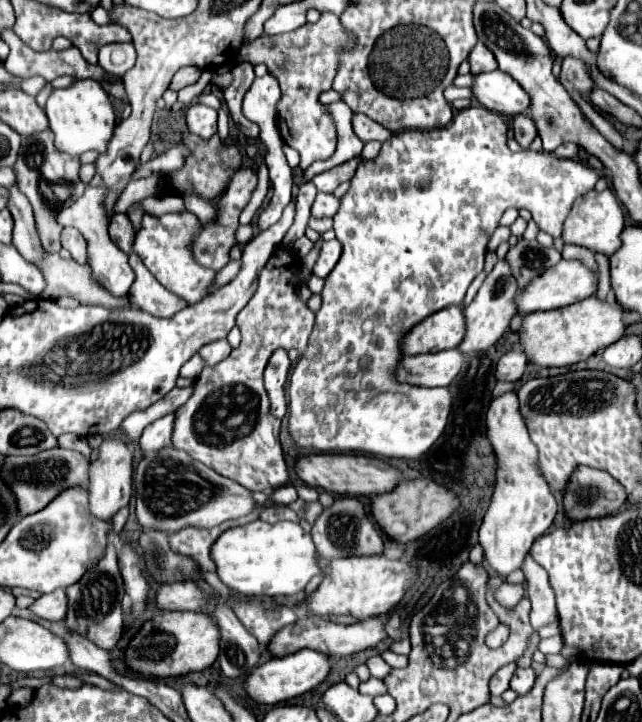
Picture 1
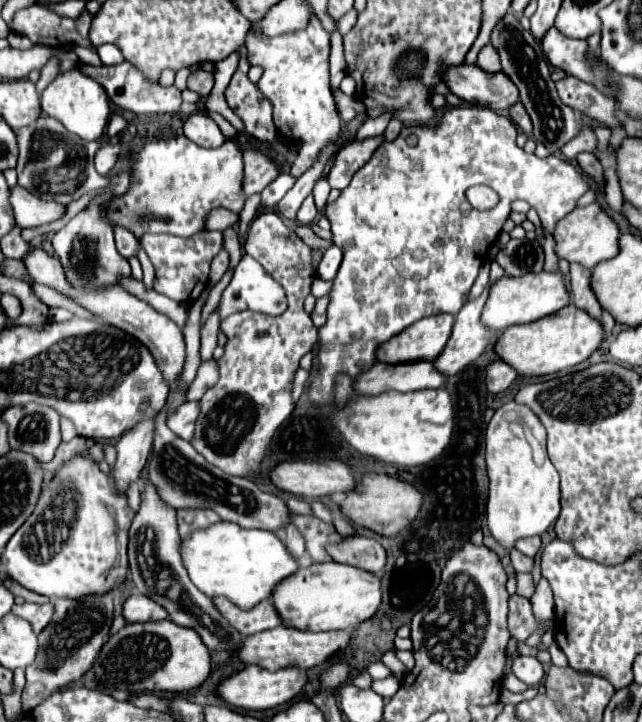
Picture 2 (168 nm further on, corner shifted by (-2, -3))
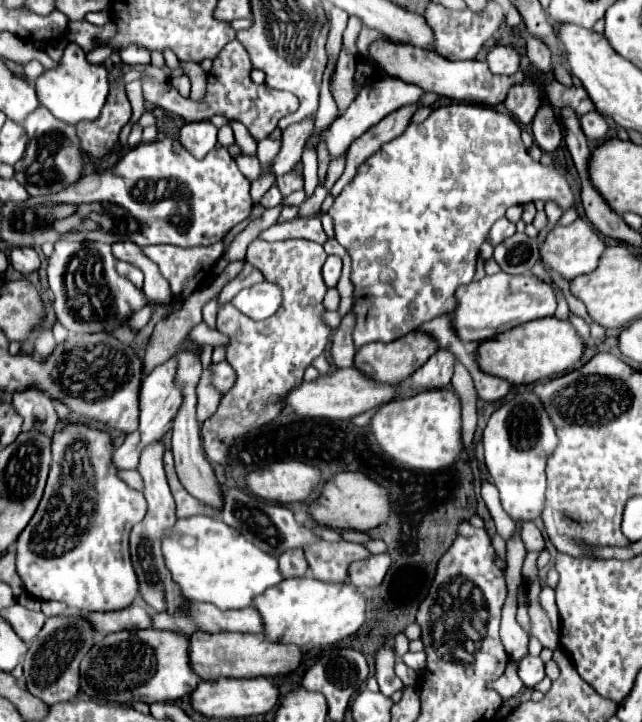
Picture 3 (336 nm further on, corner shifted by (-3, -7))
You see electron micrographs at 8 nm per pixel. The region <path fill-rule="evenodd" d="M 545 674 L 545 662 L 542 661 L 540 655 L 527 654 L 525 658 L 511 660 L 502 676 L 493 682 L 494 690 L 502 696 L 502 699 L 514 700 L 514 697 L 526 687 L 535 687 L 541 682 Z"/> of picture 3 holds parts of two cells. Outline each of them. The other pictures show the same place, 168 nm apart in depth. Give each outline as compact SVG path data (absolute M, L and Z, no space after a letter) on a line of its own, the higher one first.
M527 654L525 658L521 658L519 661L517 674L526 687L533 688L546 677L545 662L542 661L540 655Z
M511 660L506 669L502 673L502 676L493 682L494 690L502 696L502 699L514 700L514 697L519 694L524 688L524 682L521 681L520 676L517 674L518 660Z

